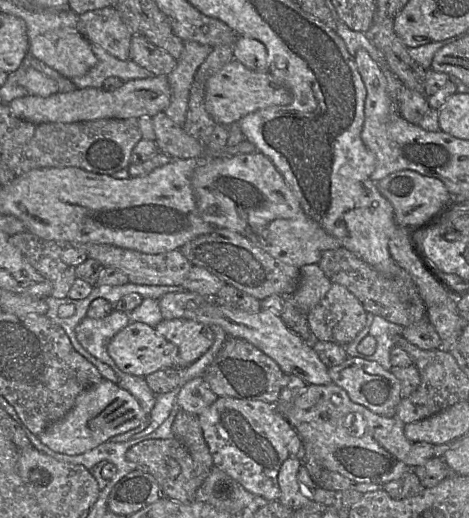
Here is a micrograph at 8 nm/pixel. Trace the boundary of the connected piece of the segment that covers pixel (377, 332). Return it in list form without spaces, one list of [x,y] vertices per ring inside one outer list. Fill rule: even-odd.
[[[367,313],[365,327],[357,334],[353,341],[345,345],[347,356],[374,361],[385,370],[390,370],[392,368],[390,352],[396,346],[398,338],[402,337],[403,328],[403,326],[390,323],[381,316]],[[367,335],[371,335],[376,339],[376,351],[370,356],[363,355],[357,350],[358,344]]]

